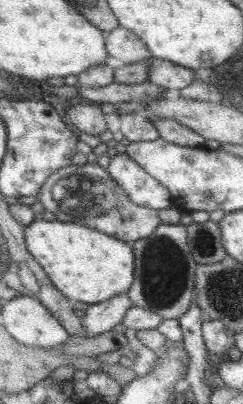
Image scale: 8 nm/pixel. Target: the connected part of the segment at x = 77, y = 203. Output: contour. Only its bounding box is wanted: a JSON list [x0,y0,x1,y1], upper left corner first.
[38,161,162,242]

